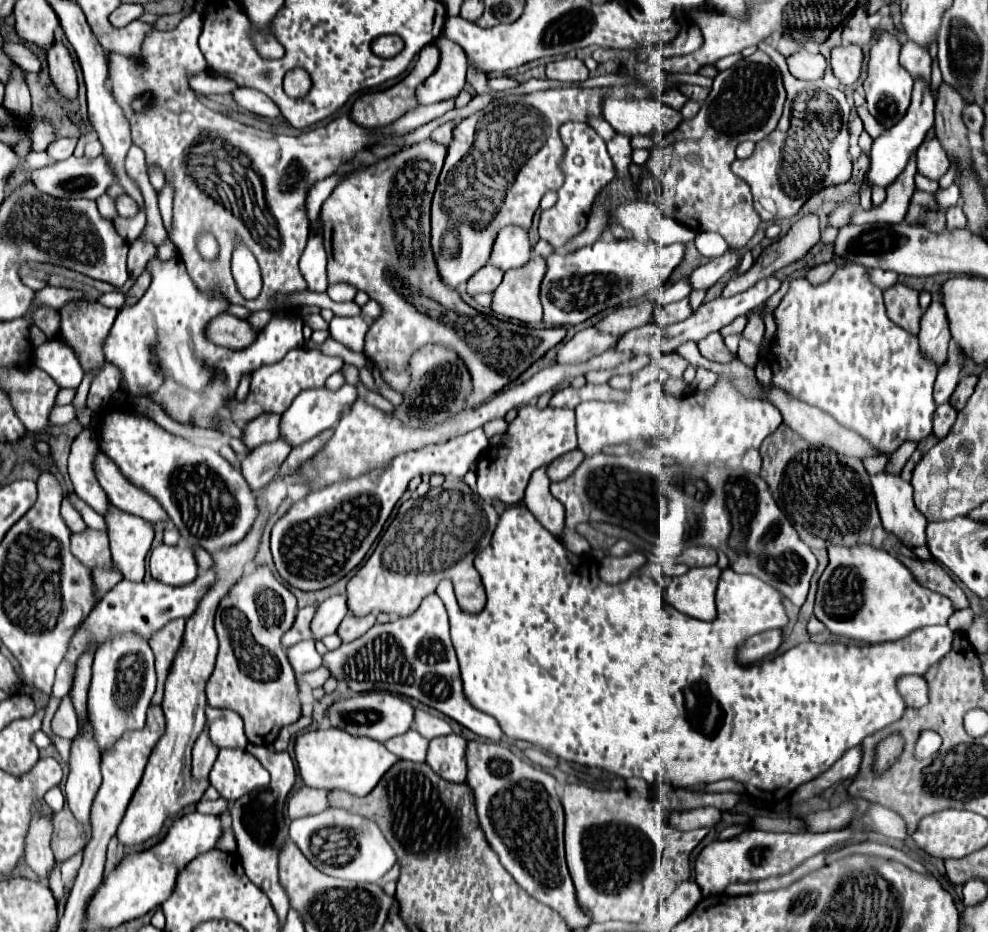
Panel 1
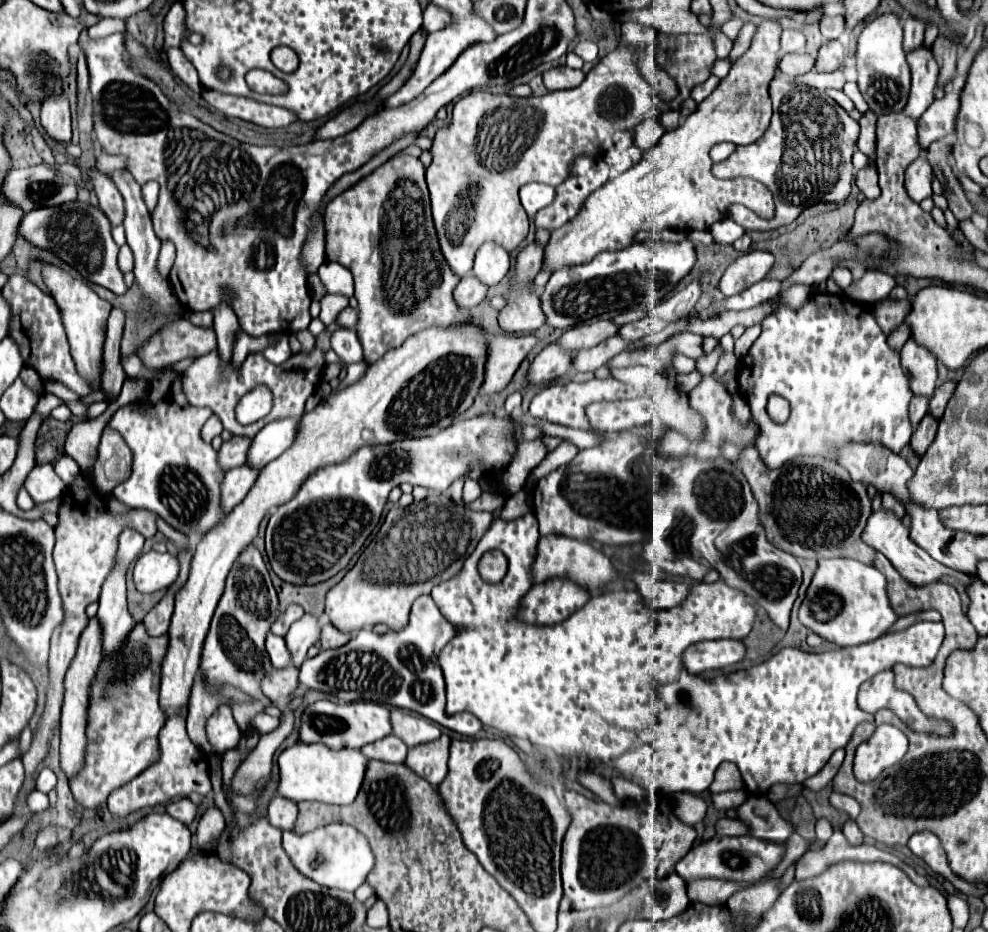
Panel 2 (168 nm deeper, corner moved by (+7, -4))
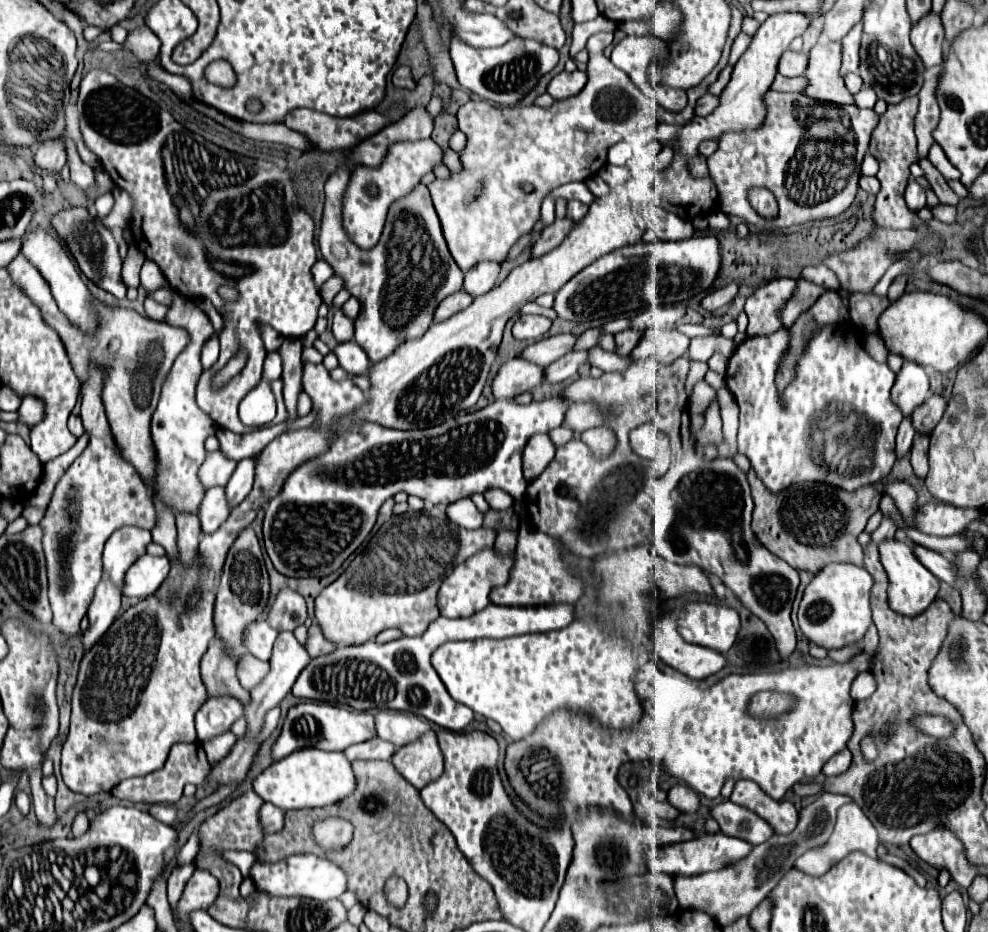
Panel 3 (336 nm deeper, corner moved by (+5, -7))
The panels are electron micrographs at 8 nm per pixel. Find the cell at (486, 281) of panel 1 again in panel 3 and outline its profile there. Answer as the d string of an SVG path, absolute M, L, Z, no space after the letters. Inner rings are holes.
M462 290L456 292L456 294L446 296L446 298L438 304L438 308L436 308L436 312L434 312L434 322L442 322L442 320L454 316L456 312L464 310L472 300L474 300L474 298L472 298L472 296L466 296L466 292L462 292Z

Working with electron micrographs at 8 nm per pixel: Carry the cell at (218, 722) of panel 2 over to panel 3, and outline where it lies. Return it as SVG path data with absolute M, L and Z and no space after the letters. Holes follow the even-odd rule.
M234 696L210 698L196 712L198 740L204 742L216 734L228 732L236 718L242 716L242 702Z

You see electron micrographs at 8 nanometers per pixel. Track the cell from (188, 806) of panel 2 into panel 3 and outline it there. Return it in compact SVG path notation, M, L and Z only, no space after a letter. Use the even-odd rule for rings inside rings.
M154 804L154 806L150 806L148 812L150 812L150 816L154 816L156 820L160 820L160 822L164 822L164 824L174 826L174 822L176 822L176 808L174 808L174 806Z

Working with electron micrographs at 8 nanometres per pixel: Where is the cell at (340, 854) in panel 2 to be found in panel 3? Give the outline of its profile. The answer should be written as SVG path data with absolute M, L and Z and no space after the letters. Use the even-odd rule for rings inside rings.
M298 854L288 856L286 860L274 862L274 864L262 864L254 862L250 868L250 878L254 880L256 888L268 896L302 896L312 898L318 902L326 902L332 898L338 898L346 892L346 874L342 868L338 868L334 862L326 858L318 858L314 854Z

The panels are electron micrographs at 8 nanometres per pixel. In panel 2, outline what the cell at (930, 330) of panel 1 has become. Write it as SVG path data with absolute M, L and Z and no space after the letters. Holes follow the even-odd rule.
M912 337L906 341L906 345L900 351L902 355L902 365L912 379L912 391L914 395L928 393L932 395L936 389L936 357L922 345L918 345Z

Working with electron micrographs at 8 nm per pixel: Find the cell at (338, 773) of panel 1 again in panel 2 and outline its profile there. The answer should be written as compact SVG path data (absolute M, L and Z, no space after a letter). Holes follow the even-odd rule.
M294 743L284 749L278 757L280 765L280 783L278 793L296 803L300 801L322 801L334 805L350 805L364 781L364 773L368 767L368 757L360 749L340 749L334 751L324 743Z

